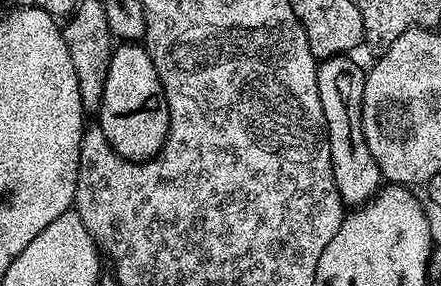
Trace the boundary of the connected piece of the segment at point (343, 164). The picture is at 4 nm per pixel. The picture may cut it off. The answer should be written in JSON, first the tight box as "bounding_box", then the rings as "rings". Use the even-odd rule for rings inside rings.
{"bounding_box":[317,56,383,208],"rings":[[[349,56],[324,59],[317,68],[317,87],[319,100],[323,104],[325,129],[329,131],[335,188],[346,207],[356,208],[369,202],[376,196],[377,191],[382,189],[383,175],[380,164],[375,160],[375,156],[371,156],[371,148],[367,148],[367,140],[363,136],[361,109],[366,71],[363,66],[361,70],[360,64],[352,62],[351,59]]]}

